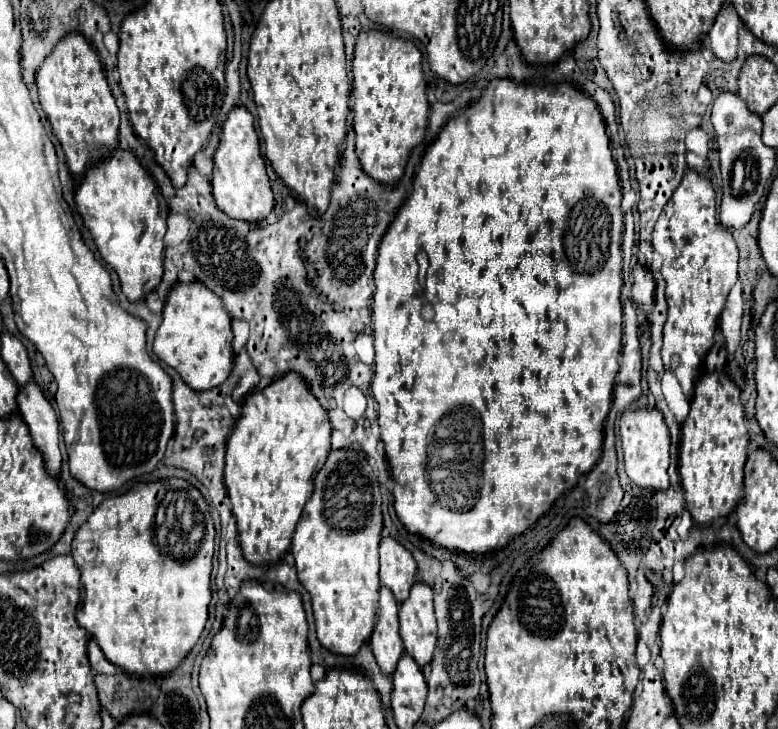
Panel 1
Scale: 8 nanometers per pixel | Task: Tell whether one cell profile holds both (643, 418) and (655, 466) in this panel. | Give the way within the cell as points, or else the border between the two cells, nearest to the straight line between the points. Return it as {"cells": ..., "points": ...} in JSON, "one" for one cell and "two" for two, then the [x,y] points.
{"cells":"one","points":[[650,442]]}

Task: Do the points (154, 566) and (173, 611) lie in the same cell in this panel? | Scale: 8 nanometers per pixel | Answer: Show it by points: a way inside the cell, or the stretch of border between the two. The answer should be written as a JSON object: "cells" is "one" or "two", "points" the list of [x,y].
{"cells":"one","points":[[158,589]]}

